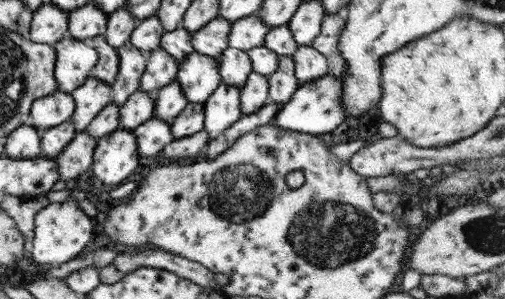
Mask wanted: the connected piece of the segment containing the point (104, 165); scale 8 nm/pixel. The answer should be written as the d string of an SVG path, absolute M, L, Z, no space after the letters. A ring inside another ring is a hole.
M118 128L96 139L92 155L92 174L102 184L120 185L138 166L138 156L132 130Z

